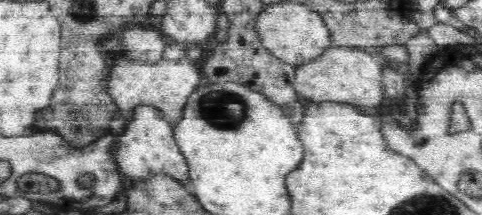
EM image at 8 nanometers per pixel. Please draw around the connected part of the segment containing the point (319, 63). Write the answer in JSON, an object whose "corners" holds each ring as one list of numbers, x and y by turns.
{"corners":[[330,44,314,59,295,67,294,88,302,101,330,100,364,108,379,107,384,88,380,72,381,59,364,48]]}

